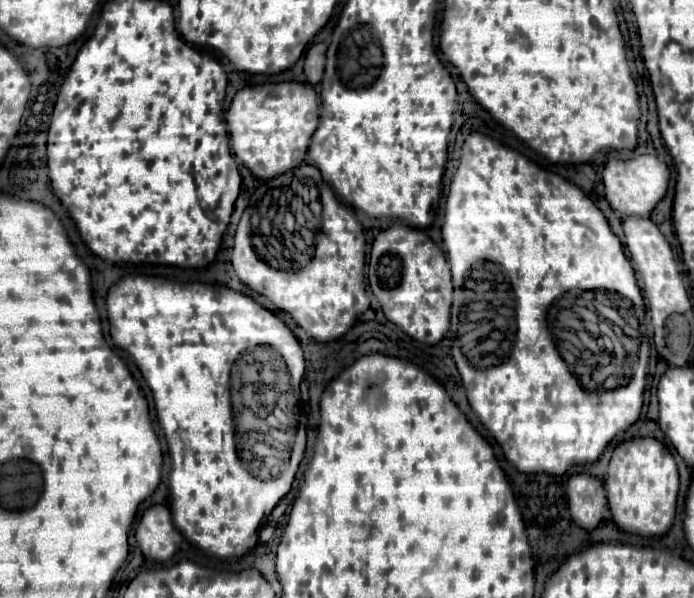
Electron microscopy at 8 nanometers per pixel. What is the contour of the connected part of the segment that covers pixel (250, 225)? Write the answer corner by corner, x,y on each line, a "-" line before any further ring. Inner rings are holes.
300,166
260,184
260,188
256,188
256,192
250,196
248,208
242,214
232,248
232,266
236,276
246,286
274,302
278,310
290,314
292,320
318,342
330,342
344,336
354,326
358,316
368,310
370,298
364,288
364,262
366,242
356,214
336,198
314,166
-
320,228
322,234
316,240
314,250
314,236
320,232

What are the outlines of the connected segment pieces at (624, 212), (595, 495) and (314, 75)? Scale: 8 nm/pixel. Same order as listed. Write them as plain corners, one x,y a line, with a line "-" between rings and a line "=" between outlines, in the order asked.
638,156
632,160
608,160
602,180
604,180
604,196
610,208
620,214
620,220
628,216
650,218
656,204
666,196
670,172
664,160
656,156
=
574,474
568,480
568,508
576,526
594,530
606,510
606,490
602,480
588,474
=
314,44
306,54
304,74
310,86
318,86
324,74
324,60
326,60
326,44

